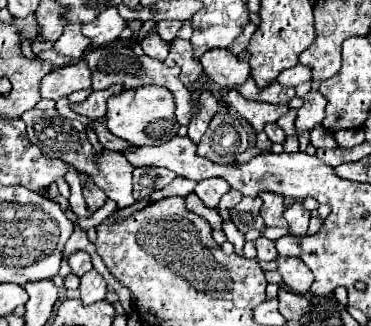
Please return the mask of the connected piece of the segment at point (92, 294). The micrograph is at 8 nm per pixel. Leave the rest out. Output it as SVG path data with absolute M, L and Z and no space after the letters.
M89 270L85 276L81 276L81 300L83 304L93 304L99 300L105 300L105 280L101 274L97 274L97 270Z

